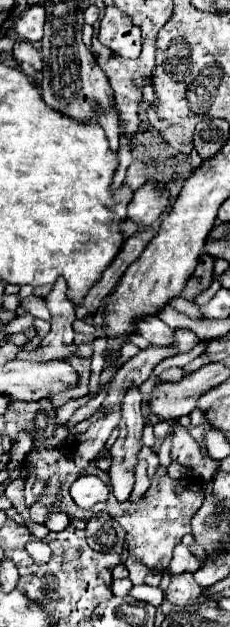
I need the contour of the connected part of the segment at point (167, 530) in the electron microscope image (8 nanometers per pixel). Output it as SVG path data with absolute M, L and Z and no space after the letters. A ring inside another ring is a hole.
M160 466L152 478L150 490L146 492L146 496L138 504L132 504L130 500L120 504L110 494L106 502L100 502L89 510L74 506L75 512L72 512L71 517L88 520L92 515L110 514L114 520L120 522L120 526L126 531L126 540L130 544L130 554L140 558L148 570L164 572L166 564L170 564L170 558L172 558L176 544L180 544L180 538L186 534L186 522L190 522L190 518L194 516L194 502L202 502L202 486L194 478L172 480L166 474L166 468Z

